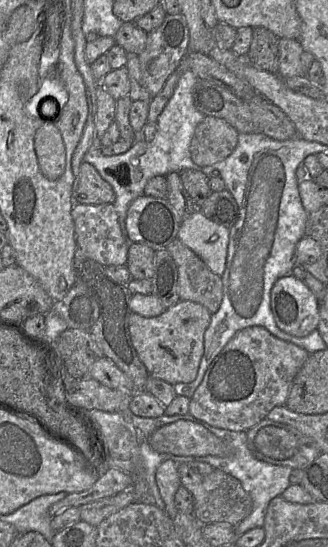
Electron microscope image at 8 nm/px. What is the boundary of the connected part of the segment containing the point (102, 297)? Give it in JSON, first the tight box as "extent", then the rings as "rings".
{"extent":[73,248,149,392],"rings":[[[77,248],[75,252],[73,264],[75,270],[75,283],[73,286],[85,288],[99,307],[97,321],[88,332],[101,348],[104,356],[112,360],[127,378],[132,381],[135,386],[135,392],[145,391],[149,375],[132,344],[128,328],[128,320],[131,313],[129,301],[132,294],[125,286],[126,284],[109,276],[105,270],[105,266],[95,261],[80,248]]]}

